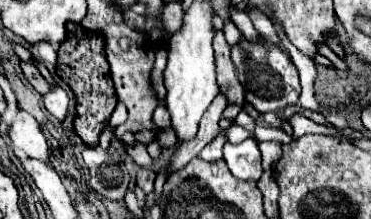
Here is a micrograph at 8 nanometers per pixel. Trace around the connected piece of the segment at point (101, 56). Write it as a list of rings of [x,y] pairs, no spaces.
[[[81,25],[69,27],[67,39],[59,47],[59,67],[57,75],[73,89],[77,97],[77,117],[75,131],[87,145],[97,145],[101,131],[107,127],[109,117],[117,105],[115,87],[109,75],[109,63],[105,59],[105,39],[101,33],[85,31]]]

